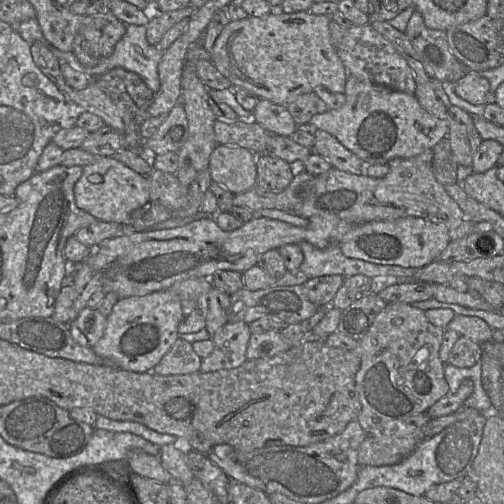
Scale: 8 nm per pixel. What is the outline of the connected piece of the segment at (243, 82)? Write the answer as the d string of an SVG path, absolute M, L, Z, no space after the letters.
M281 7L263 17L248 15L246 19L230 21L223 28L214 43L209 59L231 82L232 87L245 88L259 99L266 99L275 104L286 106L300 95L313 92L318 86L323 86L331 92L344 93L347 72L330 41L331 20L331 16L316 15L310 11L285 13Z

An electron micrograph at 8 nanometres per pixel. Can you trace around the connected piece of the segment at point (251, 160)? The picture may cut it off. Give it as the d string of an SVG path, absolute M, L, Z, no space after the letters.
M217 145L210 155L209 172L214 182L232 194L256 185L257 155L238 145Z

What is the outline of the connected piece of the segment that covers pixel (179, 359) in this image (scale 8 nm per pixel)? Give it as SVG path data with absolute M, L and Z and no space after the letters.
M179 337L151 372L157 375L184 375L200 371L202 359L192 344Z

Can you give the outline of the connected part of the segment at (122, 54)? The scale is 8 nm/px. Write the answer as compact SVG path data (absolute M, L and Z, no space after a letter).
M128 24L113 53L109 57L102 58L92 69L86 70L86 75L92 81L93 78L113 68L123 68L139 75L147 87L156 93L160 89L158 63L163 52L148 43L146 26Z

